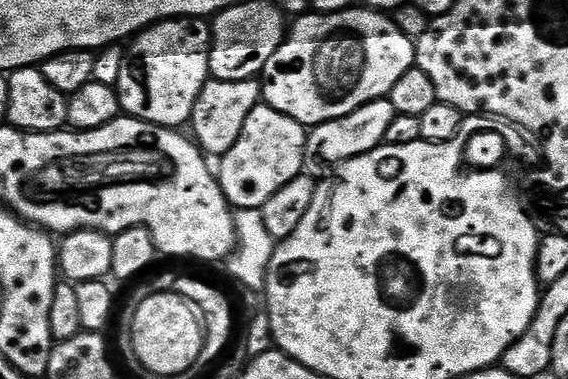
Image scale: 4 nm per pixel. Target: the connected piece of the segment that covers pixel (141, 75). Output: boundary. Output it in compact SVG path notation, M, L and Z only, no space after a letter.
M172 17L168 21L157 21L137 34L125 46L126 58L124 63L120 63L120 79L116 88L121 112L153 125L162 125L165 129L185 126L192 115L192 107L196 107L196 99L200 99L200 91L204 91L207 81L211 80L211 28L211 22L200 17Z

